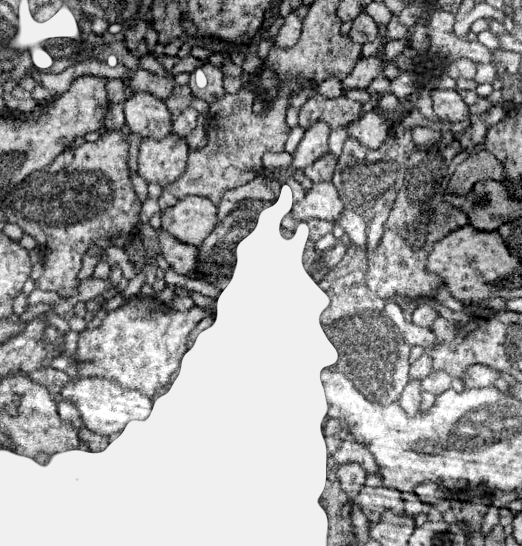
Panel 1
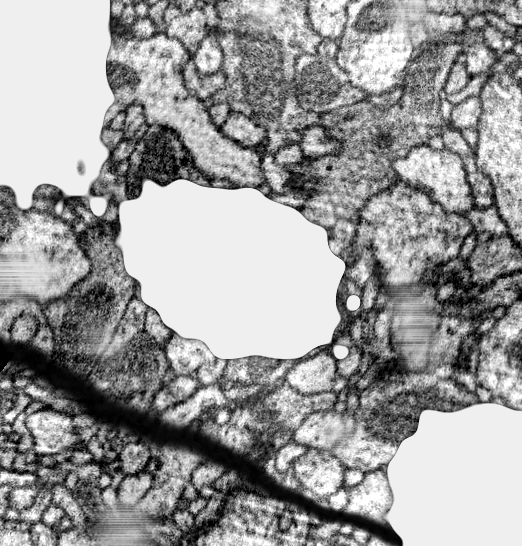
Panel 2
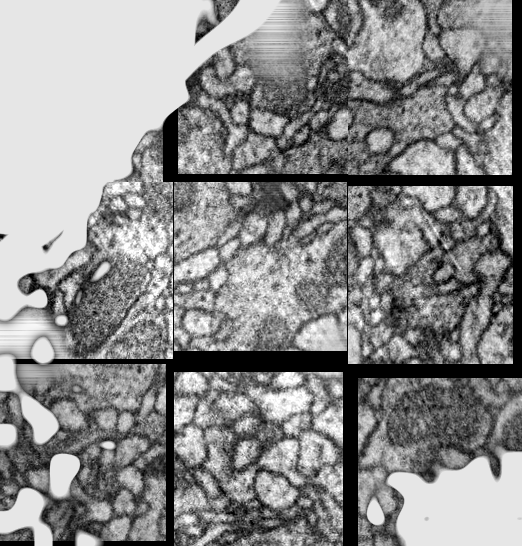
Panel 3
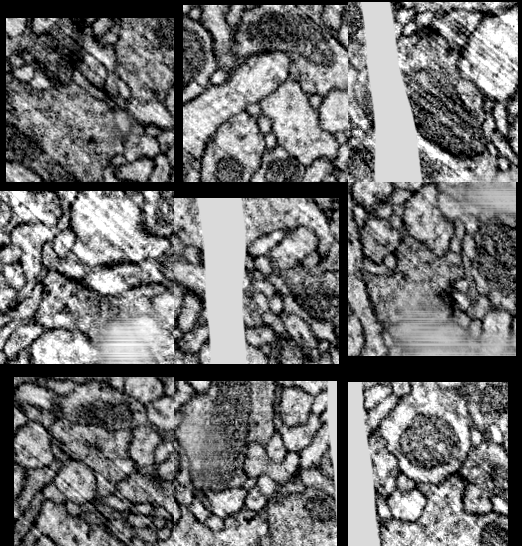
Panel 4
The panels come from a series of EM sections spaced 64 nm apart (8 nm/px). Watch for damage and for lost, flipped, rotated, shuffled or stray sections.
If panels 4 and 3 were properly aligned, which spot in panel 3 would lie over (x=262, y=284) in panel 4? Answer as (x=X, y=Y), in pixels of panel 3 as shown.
(x=100, y=461)

